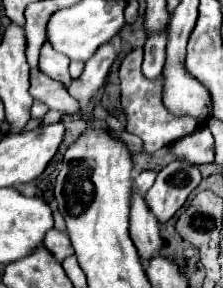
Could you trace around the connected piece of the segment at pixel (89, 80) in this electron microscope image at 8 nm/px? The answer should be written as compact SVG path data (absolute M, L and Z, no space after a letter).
M107 42L107 46L101 46L97 50L97 54L85 62L85 70L83 70L81 78L71 82L69 94L73 98L77 98L79 102L87 104L95 96L95 92L101 88L101 84L105 82L105 76L115 58L117 58L117 50L115 50L113 42Z

